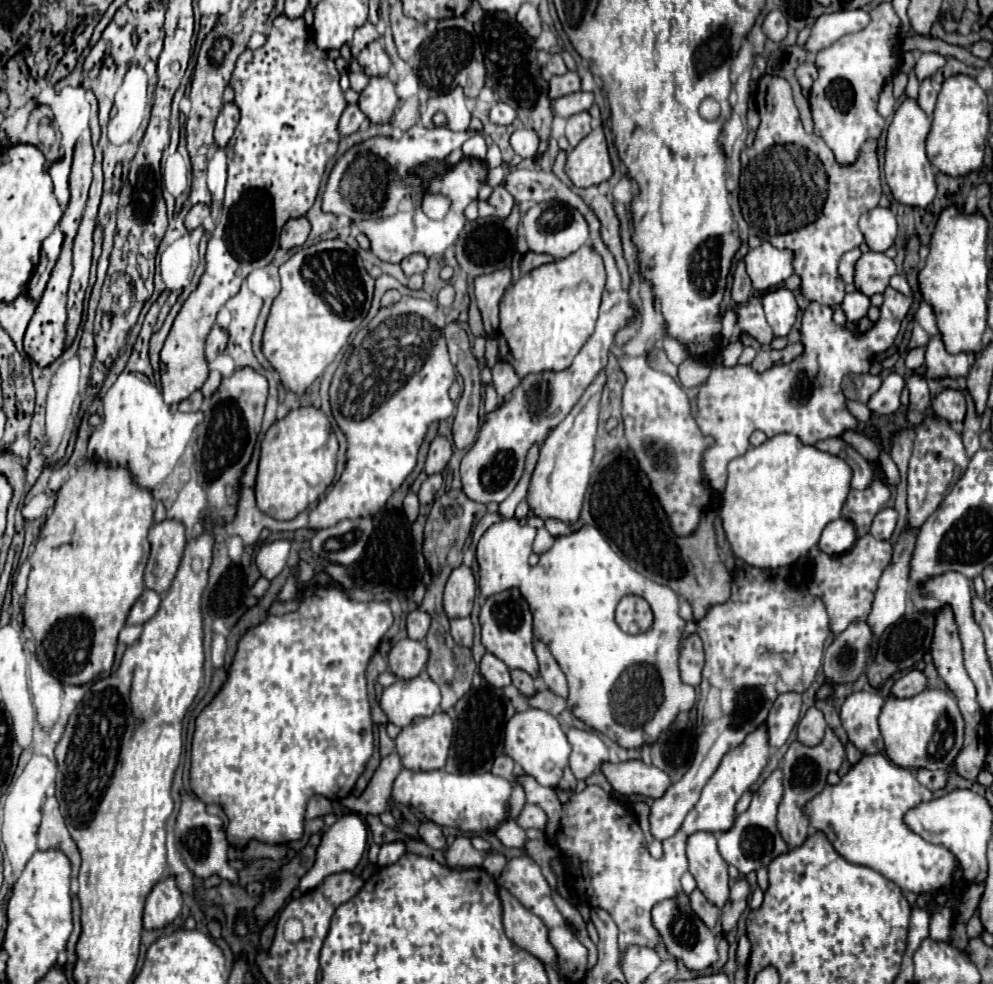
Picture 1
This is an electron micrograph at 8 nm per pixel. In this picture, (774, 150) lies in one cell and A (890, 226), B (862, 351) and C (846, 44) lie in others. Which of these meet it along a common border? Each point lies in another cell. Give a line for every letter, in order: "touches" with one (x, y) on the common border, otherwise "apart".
A: touches (859, 218)
B: touches (822, 303)
C: touches (833, 152)

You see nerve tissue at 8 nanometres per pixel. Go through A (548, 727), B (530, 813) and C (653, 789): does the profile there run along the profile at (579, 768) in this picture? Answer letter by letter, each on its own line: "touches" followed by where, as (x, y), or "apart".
A: touches (570, 748)
B: apart
C: touches (601, 763)

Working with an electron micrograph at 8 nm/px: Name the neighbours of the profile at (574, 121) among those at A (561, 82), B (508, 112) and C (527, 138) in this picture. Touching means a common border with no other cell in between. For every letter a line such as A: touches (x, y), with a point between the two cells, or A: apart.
A: apart
B: apart
C: apart

